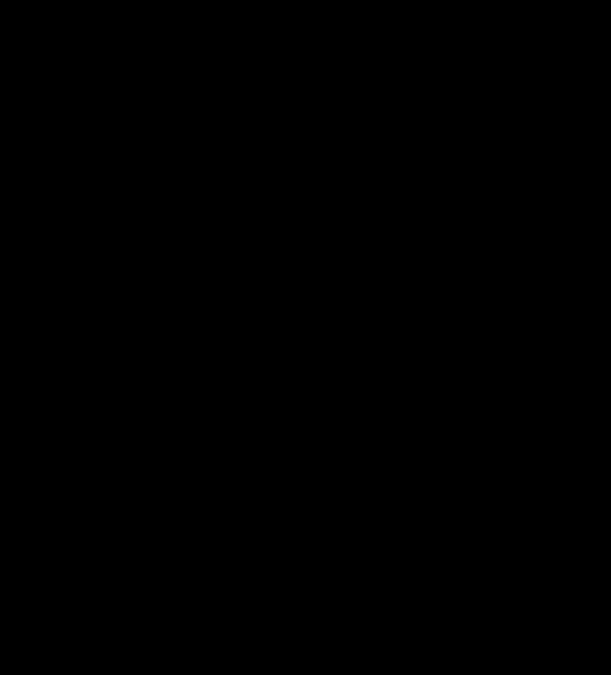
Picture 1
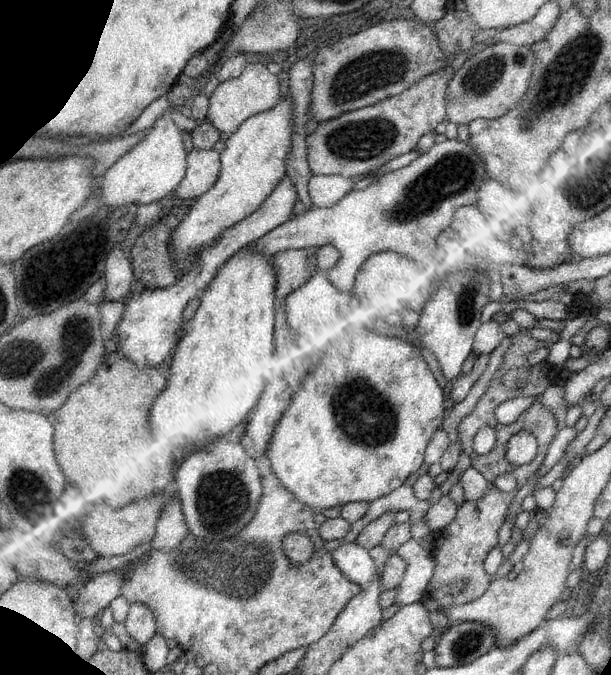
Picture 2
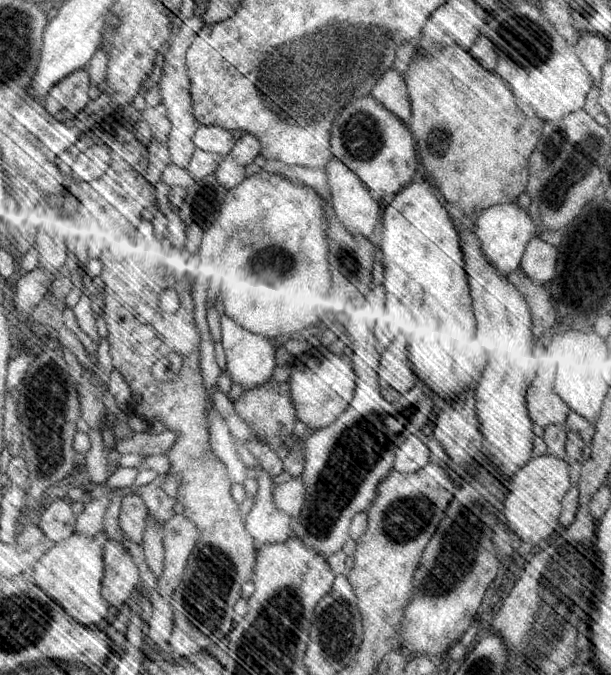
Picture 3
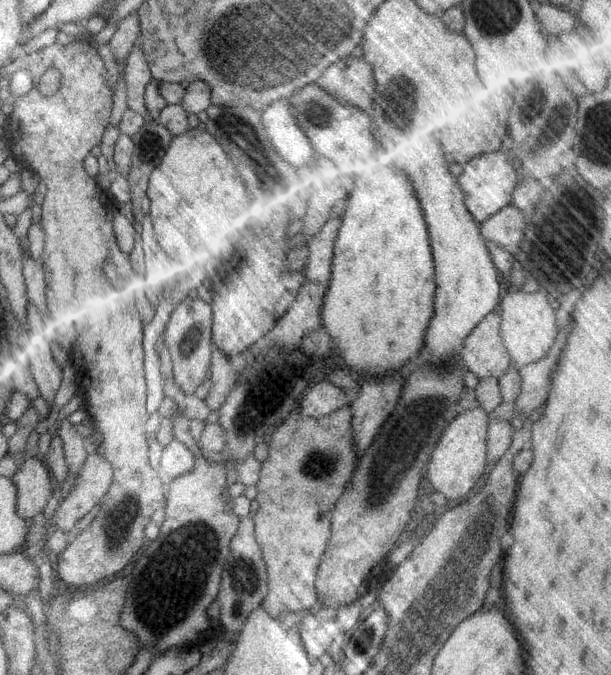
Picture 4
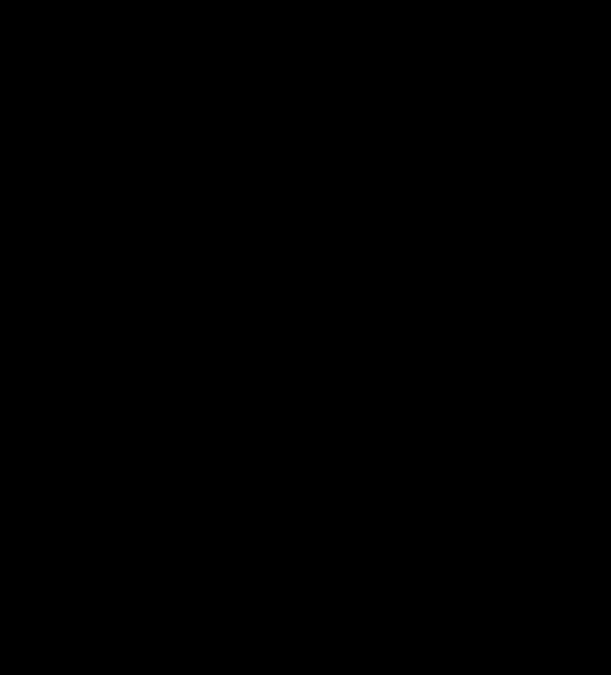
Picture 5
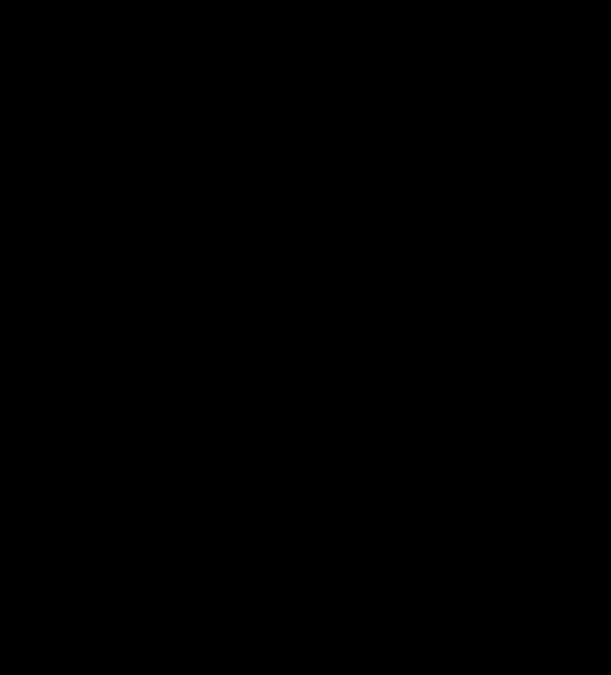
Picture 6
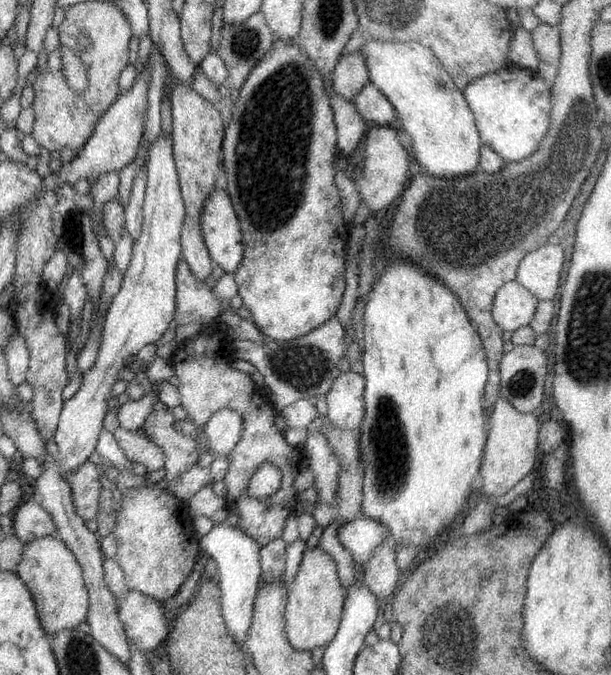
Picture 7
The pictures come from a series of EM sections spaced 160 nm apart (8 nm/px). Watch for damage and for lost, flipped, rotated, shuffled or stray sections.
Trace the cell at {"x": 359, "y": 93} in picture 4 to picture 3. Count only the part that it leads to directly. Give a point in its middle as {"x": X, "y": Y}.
{"x": 390, "y": 92}

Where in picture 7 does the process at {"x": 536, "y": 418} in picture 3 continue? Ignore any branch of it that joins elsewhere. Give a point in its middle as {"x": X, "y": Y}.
{"x": 513, "y": 306}

